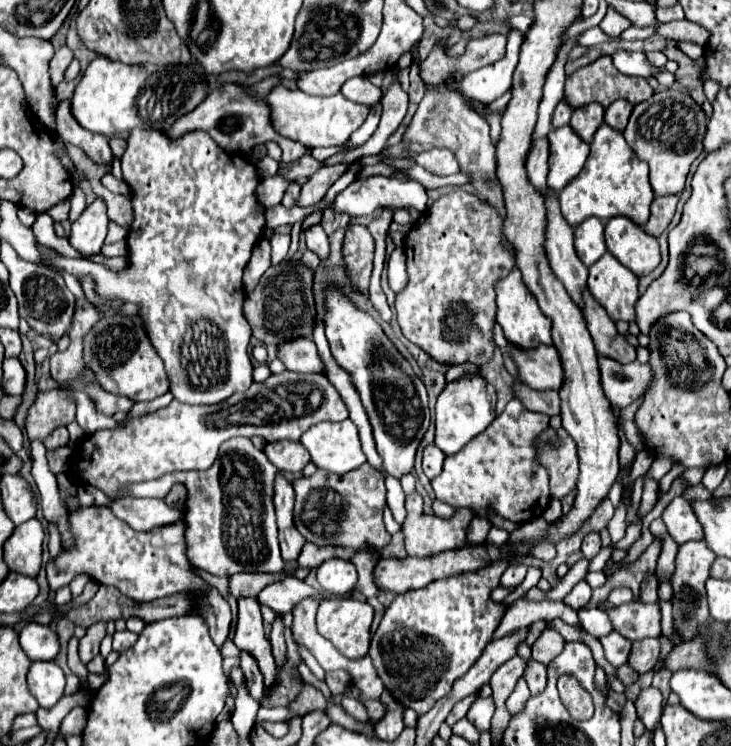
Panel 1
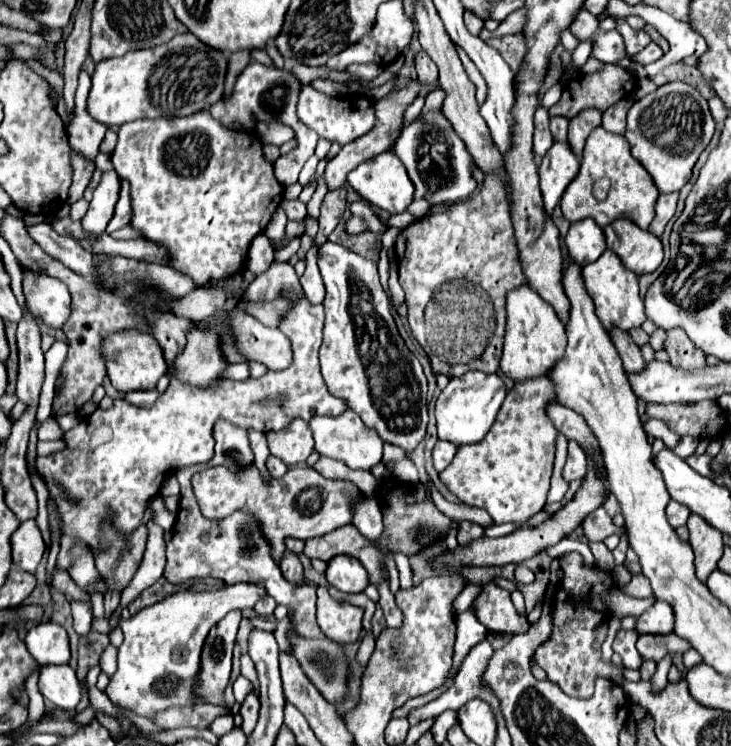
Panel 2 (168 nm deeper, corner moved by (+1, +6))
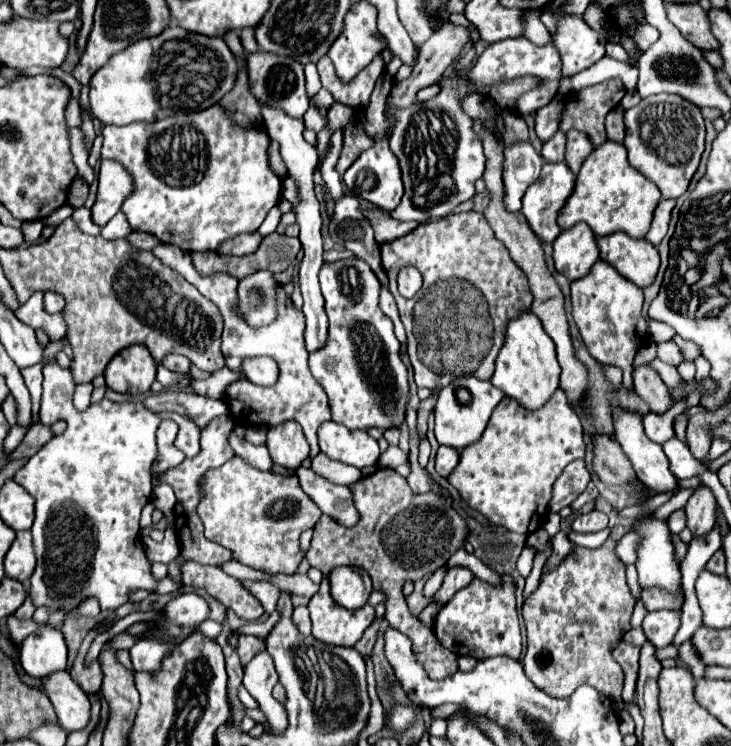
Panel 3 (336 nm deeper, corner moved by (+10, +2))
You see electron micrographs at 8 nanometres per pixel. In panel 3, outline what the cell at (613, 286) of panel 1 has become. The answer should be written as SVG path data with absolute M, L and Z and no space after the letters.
M598 260L584 278L572 282L572 318L588 352L600 364L622 368L622 382L627 388L633 387L632 362L648 330L648 322L642 316L642 300L642 290L630 280L624 280L624 276L604 260Z

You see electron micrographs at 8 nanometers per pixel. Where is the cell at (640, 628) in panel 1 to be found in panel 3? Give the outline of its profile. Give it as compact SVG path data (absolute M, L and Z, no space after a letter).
M654 610L648 612L644 622L642 622L642 630L648 636L648 640L656 646L656 648L664 648L672 642L676 630L680 626L680 612L678 610Z

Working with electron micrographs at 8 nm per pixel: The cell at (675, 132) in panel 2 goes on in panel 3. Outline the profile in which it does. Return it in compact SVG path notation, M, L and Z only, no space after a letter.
M654 94L642 98L640 104L626 110L624 124L624 146L628 150L628 162L632 164L632 168L652 180L662 192L662 198L682 196L704 152L706 130L700 108L676 94Z

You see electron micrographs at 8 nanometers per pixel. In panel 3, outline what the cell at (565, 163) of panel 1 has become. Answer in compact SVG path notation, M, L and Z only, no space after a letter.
M544 162L538 180L524 194L524 198L522 198L522 214L526 216L530 228L536 232L536 236L542 242L554 242L556 236L560 234L560 228L556 224L556 216L558 216L558 210L564 206L566 198L572 194L574 178L576 176L572 174L572 170L564 162Z

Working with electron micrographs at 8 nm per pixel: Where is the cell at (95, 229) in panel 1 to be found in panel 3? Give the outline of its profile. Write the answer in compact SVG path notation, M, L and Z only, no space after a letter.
M102 160L98 174L98 194L92 206L92 222L96 226L104 226L120 210L130 190L132 180L128 172L124 172L122 164L116 164L114 160Z

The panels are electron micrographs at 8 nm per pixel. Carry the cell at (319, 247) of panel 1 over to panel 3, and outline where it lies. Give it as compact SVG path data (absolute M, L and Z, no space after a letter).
M348 258L322 264L320 288L330 326L326 344L310 352L308 364L328 396L332 420L350 430L400 428L410 400L408 368L400 358L400 342L394 336L392 322L378 308L380 280L364 260Z

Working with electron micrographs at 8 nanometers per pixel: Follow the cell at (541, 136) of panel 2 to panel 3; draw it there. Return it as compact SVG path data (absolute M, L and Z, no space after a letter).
M552 100L544 108L536 110L534 130L536 130L536 136L538 136L540 142L548 142L552 138L552 134L558 130L560 112L562 112L562 102L560 100Z

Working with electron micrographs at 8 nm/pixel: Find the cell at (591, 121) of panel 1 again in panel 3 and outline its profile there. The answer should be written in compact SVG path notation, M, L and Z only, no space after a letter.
M580 130L568 132L566 140L568 140L566 142L566 164L574 174L578 174L584 162L584 156L588 156L588 150L592 150L594 146L590 144L590 138Z

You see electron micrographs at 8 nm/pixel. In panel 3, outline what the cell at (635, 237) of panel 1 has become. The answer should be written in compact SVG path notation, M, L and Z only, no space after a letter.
M616 232L600 236L598 248L600 258L608 260L626 280L634 282L638 288L652 284L660 266L660 256L648 240L634 240L624 232Z

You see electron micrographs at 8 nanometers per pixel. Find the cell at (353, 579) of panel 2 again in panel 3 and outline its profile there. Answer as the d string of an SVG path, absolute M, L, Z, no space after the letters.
M334 568L328 574L328 580L332 598L348 610L358 610L360 606L364 606L372 592L370 576L362 568Z

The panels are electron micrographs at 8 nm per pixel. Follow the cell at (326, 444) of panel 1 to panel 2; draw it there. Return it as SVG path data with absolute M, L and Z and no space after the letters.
M347 410L341 416L335 416L335 418L315 416L309 422L309 426L311 426L313 436L315 436L315 450L321 456L343 460L343 462L347 462L349 468L363 468L363 470L371 470L375 464L381 462L383 442L379 440L377 432L373 432L373 428L367 428L355 412Z

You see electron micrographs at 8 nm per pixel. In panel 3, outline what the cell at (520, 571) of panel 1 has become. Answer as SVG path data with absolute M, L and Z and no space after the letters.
M504 576L504 586L496 588L482 580L472 580L466 588L458 590L454 598L442 608L436 618L434 632L448 650L458 656L472 656L476 660L488 656L514 656L520 658L522 652L522 628L516 614L514 600L514 582L510 576Z

